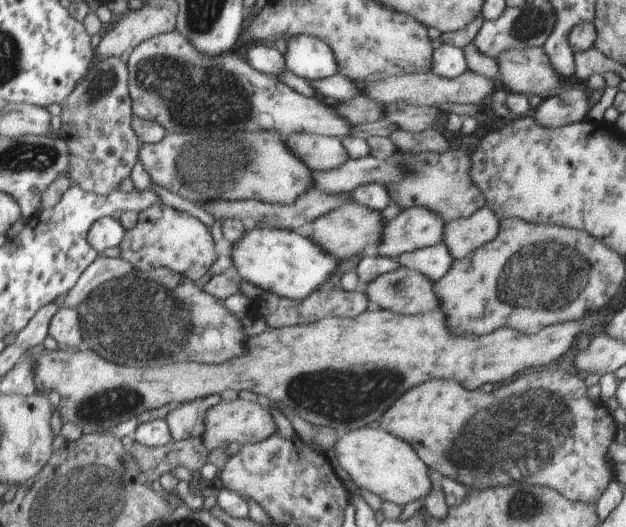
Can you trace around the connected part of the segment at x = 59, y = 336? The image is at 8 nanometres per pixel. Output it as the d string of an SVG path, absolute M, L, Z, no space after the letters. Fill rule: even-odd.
M61 307L51 317L47 335L63 348L80 348L82 339L79 326L81 312L76 308Z

